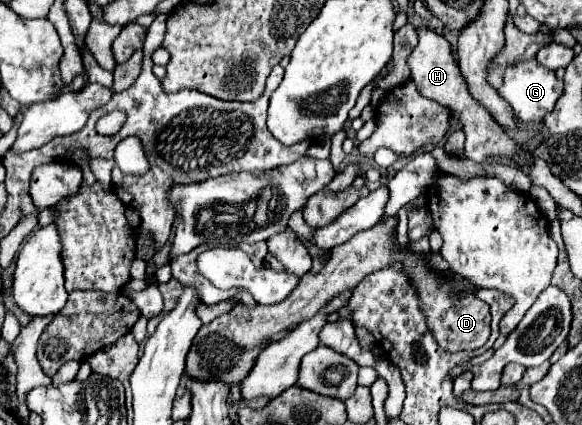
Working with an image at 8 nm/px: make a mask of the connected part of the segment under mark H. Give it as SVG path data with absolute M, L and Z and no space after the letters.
M428 27L418 29L418 37L420 37L420 41L418 41L416 49L412 51L412 55L408 57L408 65L412 69L410 79L416 83L416 87L422 95L426 95L428 99L434 99L442 105L448 105L452 115L462 121L464 133L466 133L466 143L464 143L466 157L472 161L478 161L478 163L486 161L486 163L504 163L504 165L518 167L512 157L520 151L520 146L504 133L504 129L490 117L490 113L482 105L478 105L470 97L466 83L460 75L460 69L452 57L450 43L442 35L430 31Z

